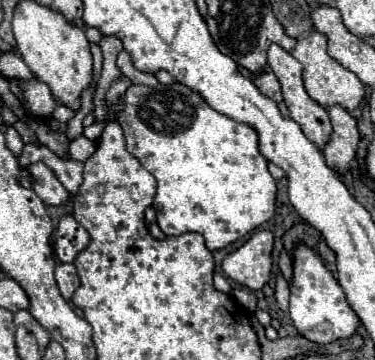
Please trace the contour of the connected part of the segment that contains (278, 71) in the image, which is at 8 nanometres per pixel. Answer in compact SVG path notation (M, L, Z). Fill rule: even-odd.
M271 45L269 51L267 51L267 65L271 67L271 71L277 75L279 83L281 83L281 89L283 89L283 97L285 97L285 103L291 111L291 119L299 123L299 127L303 129L305 137L309 141L313 141L317 147L323 147L327 143L327 137L331 137L331 121L329 121L329 113L325 107L321 107L317 101L313 101L305 87L303 87L303 79L301 79L301 73L303 73L303 65L289 53L285 51L283 47L279 45Z

